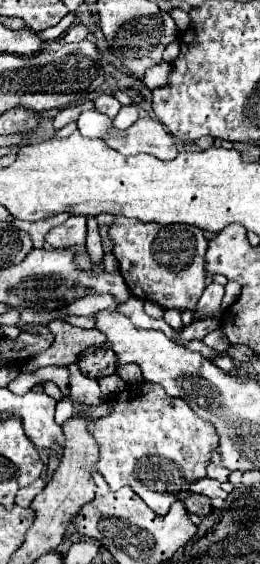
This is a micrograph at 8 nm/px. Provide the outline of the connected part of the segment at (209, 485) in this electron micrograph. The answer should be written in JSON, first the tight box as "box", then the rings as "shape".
{"box":[192,478,226,498],"shape":[[[200,478],[192,484],[192,492],[204,494],[208,498],[226,498],[226,492],[222,490],[222,484],[212,478]]]}

